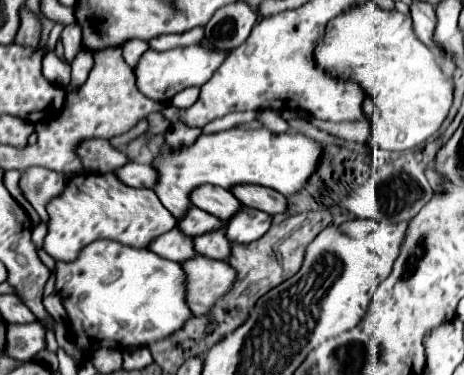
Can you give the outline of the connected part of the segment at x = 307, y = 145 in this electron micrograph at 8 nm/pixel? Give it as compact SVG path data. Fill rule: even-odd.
M232 128L218 134L202 134L198 142L188 148L178 152L164 150L164 158L156 166L160 172L160 182L154 186L154 192L178 222L188 212L190 192L202 184L218 184L228 190L238 184L260 184L278 190L288 198L298 194L310 176L314 176L322 154L322 144L304 134L274 134L268 128Z

